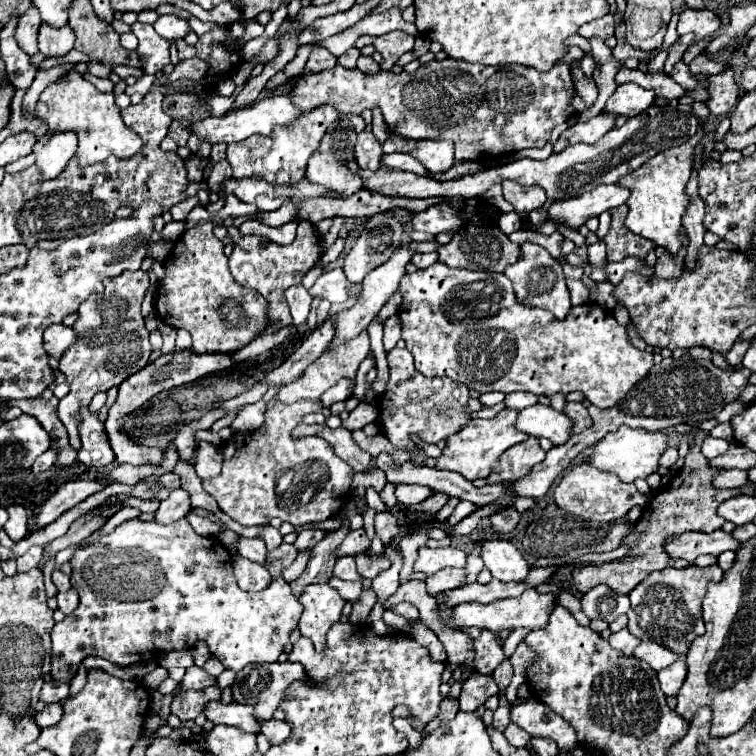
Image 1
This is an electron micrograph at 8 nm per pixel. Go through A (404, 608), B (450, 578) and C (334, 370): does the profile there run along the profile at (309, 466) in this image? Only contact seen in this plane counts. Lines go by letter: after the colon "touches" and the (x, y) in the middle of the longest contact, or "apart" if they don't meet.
A: apart
B: apart
C: touches (295, 401)

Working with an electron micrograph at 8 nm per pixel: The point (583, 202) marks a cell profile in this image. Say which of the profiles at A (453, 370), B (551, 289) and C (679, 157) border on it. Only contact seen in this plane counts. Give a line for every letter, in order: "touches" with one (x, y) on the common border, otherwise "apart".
A: apart
B: apart
C: touches (627, 190)

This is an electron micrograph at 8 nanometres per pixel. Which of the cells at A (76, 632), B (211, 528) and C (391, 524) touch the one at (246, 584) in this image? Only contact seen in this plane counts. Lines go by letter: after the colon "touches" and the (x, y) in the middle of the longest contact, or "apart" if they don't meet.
A: touches (238, 584)
B: apart
C: apart

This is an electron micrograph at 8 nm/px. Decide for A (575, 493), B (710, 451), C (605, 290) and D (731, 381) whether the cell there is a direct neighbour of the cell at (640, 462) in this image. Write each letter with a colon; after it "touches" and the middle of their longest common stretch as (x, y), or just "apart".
A: touches (609, 472)
B: apart
C: apart
D: touches (630, 427)

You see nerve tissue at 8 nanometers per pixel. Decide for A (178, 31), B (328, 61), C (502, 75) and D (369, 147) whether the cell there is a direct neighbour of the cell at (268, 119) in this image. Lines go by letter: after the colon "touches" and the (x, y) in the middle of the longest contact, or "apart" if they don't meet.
A: apart
B: apart
C: touches (293, 103)
D: apart

